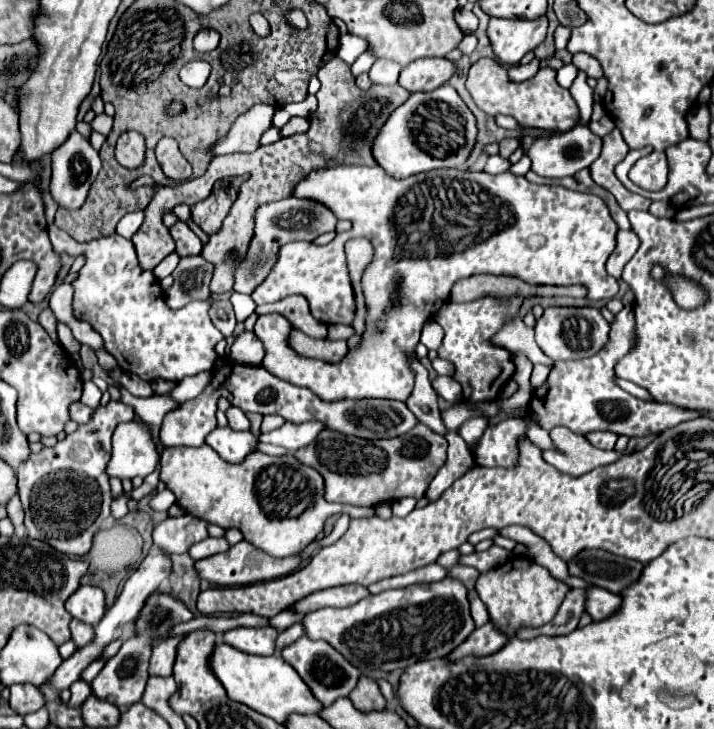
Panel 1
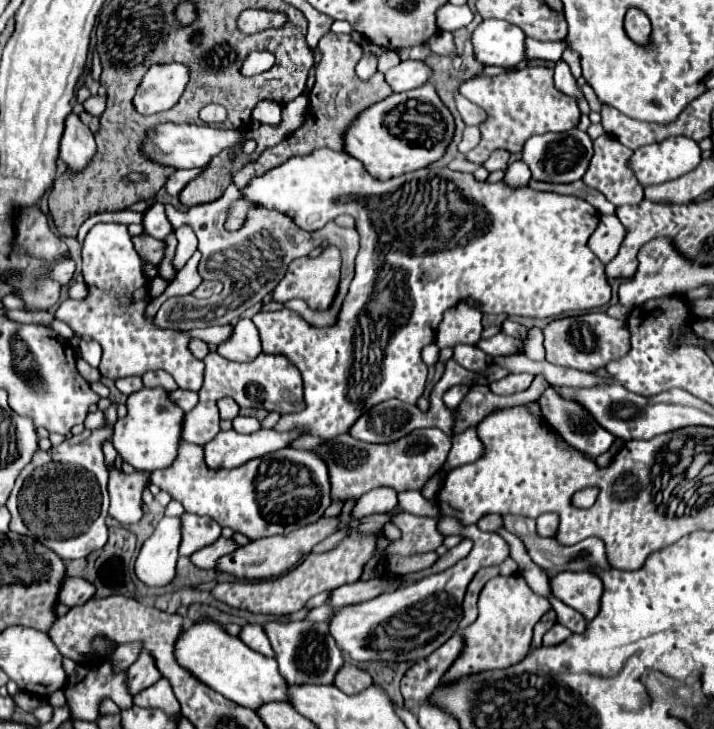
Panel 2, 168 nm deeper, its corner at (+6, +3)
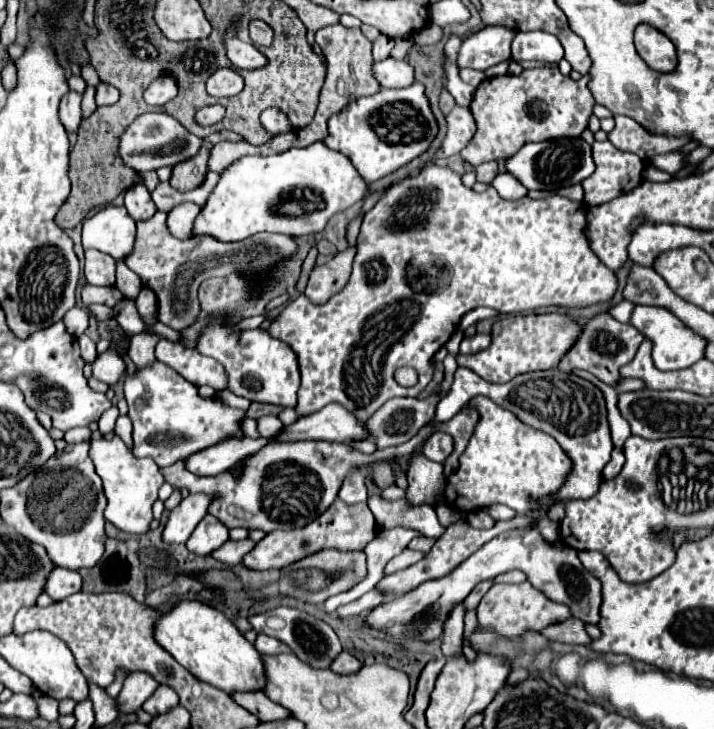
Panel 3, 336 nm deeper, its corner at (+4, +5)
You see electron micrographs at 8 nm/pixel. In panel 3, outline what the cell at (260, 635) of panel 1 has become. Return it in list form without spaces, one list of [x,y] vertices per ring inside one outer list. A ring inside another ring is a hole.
[[[259,633],[257,641],[255,641],[255,649],[263,655],[277,655],[277,653],[289,653],[291,649],[287,645],[283,645],[279,639],[273,639],[273,637],[267,637],[263,633]]]

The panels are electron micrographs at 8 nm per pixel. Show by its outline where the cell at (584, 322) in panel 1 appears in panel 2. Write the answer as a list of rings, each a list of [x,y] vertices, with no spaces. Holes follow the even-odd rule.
[[[585,313],[579,317],[553,319],[543,329],[545,359],[555,365],[573,367],[579,371],[593,371],[605,367],[609,361],[623,357],[629,351],[629,331],[625,321],[611,319],[607,313]]]

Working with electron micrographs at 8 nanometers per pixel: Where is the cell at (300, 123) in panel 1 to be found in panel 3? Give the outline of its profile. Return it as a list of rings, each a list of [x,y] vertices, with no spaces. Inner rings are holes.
[[[219,131],[219,133],[211,133],[209,137],[203,139],[201,149],[197,151],[195,157],[185,159],[181,163],[177,163],[175,167],[171,167],[171,179],[169,183],[179,189],[179,191],[189,191],[191,187],[197,187],[203,181],[203,175],[207,173],[207,159],[209,159],[209,151],[215,143],[219,141],[242,141],[243,138],[229,131]]]

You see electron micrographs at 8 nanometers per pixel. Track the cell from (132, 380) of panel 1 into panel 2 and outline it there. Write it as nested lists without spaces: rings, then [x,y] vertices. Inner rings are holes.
[[[143,387],[141,391],[129,395],[127,415],[123,419],[117,419],[111,443],[117,449],[121,461],[133,465],[137,471],[151,473],[155,469],[165,469],[169,467],[169,463],[173,463],[177,455],[183,415],[185,413],[167,399],[165,389]]]

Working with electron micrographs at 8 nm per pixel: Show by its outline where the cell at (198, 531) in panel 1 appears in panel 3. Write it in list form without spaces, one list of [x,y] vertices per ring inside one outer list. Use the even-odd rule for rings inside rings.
[[[205,515],[187,539],[187,549],[195,555],[211,555],[225,541],[229,541],[229,529],[217,517]]]

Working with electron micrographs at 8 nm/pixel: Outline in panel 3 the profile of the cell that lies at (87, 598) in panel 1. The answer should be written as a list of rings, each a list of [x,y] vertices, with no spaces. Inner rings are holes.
[[[55,567],[45,581],[45,593],[53,599],[53,601],[61,601],[77,591],[81,591],[81,575],[77,571],[71,569],[63,569],[63,567]]]

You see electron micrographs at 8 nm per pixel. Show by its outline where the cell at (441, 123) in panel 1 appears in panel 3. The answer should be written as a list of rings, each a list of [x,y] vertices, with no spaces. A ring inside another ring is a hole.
[[[413,83],[403,89],[381,89],[375,95],[351,101],[327,121],[329,129],[323,143],[349,157],[367,183],[393,173],[421,155],[437,135],[437,123],[423,91],[421,83]]]

